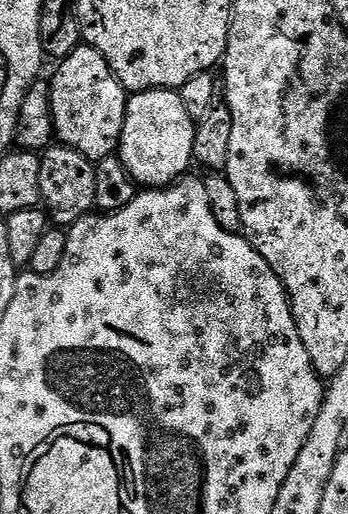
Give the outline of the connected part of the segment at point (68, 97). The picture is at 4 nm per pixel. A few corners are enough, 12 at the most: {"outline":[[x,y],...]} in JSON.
{"outline":[[94,47],[56,64],[58,144],[99,160],[120,148],[127,92]]}

